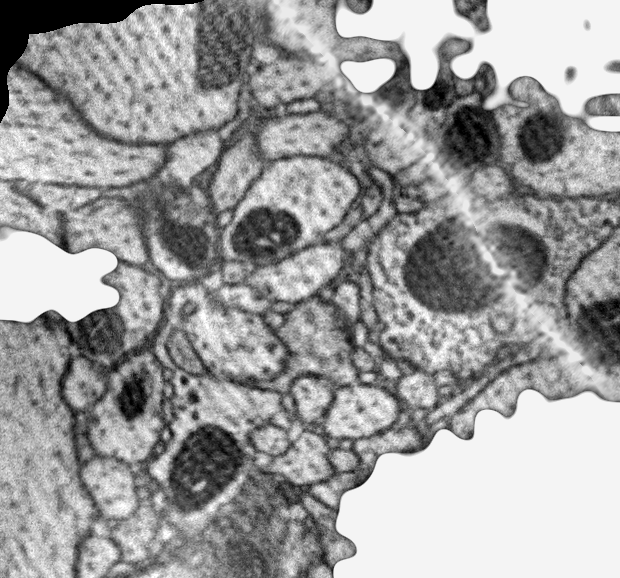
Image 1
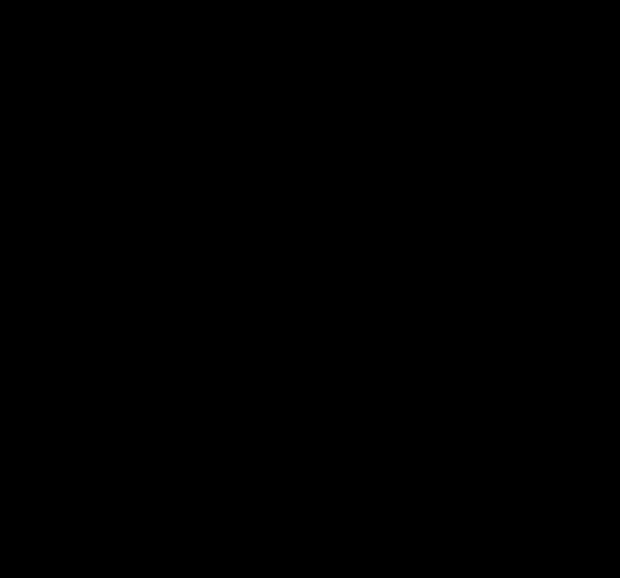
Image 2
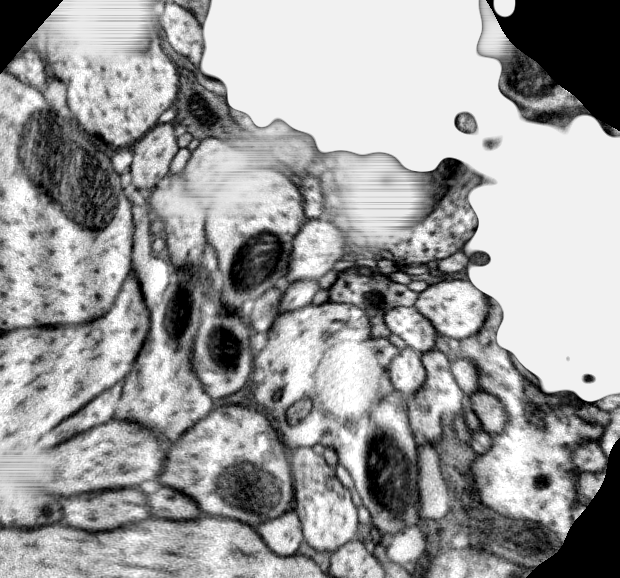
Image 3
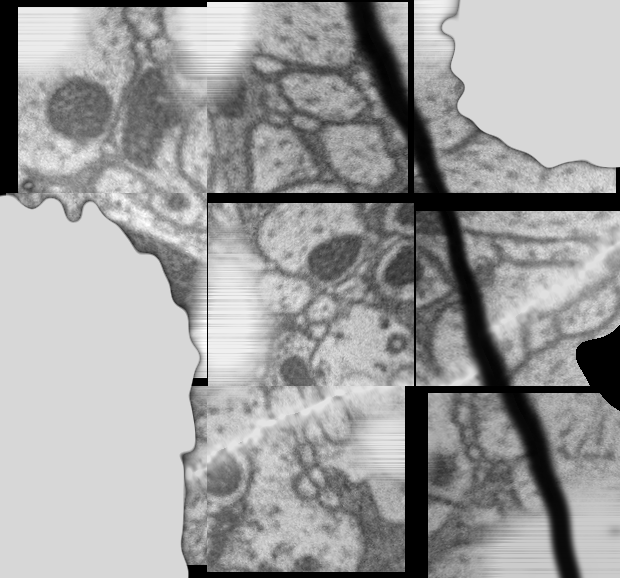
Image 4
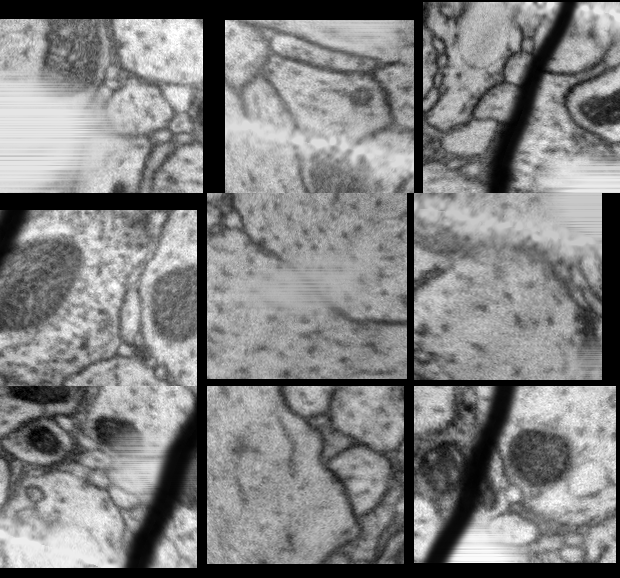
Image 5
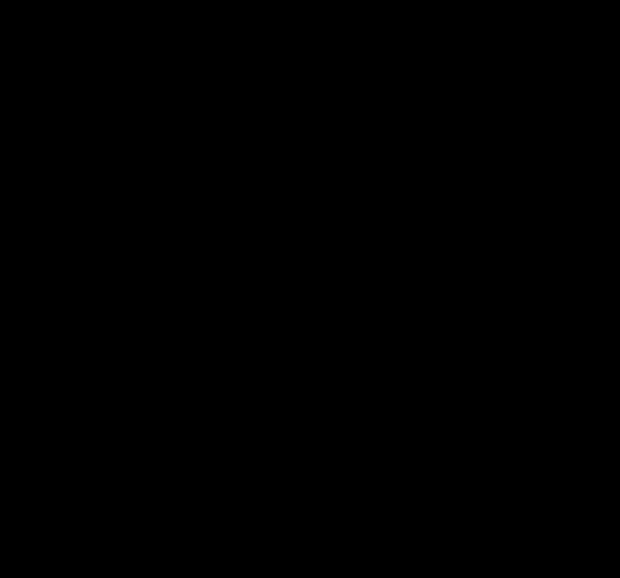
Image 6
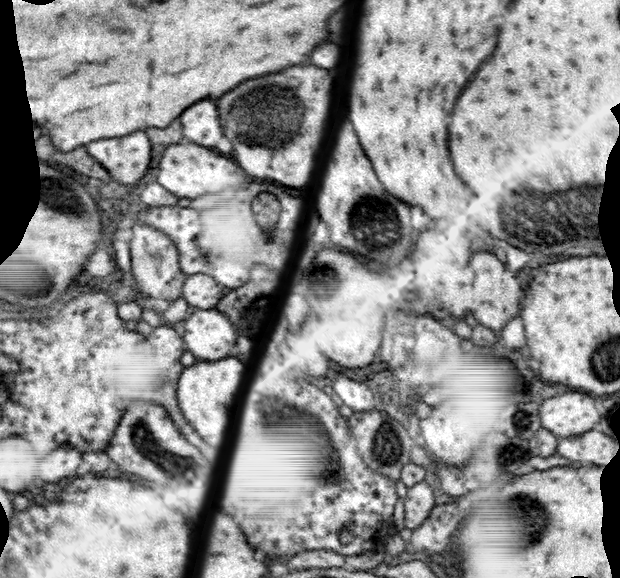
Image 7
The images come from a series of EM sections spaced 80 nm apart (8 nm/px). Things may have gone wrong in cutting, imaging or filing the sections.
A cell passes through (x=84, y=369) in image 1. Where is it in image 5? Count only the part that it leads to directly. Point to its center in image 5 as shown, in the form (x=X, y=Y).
(x=307, y=395)

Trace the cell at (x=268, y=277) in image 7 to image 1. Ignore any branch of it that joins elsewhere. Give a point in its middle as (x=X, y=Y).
(x=316, y=335)

